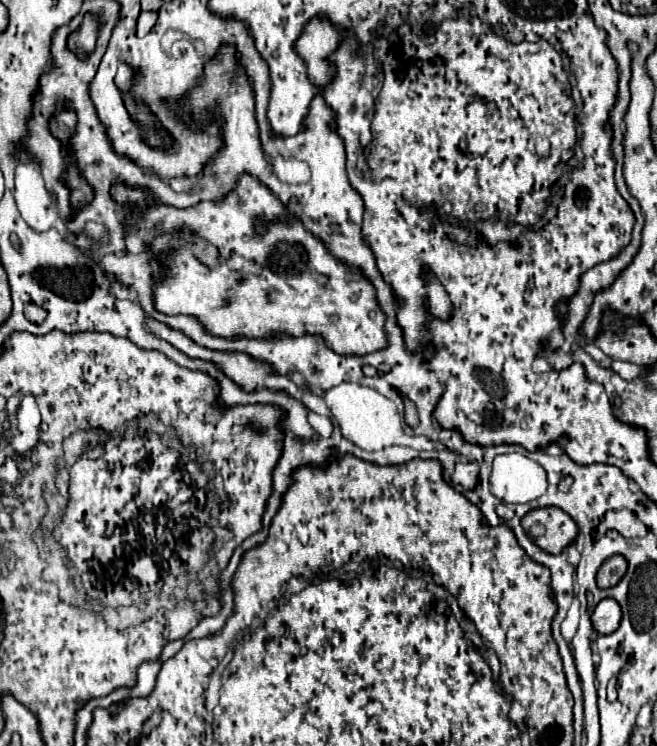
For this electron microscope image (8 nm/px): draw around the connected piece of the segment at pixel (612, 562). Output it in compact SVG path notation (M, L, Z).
M612 556L612 558L608 558L600 566L600 570L598 570L598 576L596 576L598 586L600 588L612 588L612 586L616 586L622 580L622 576L626 574L626 568L628 568L628 562L626 562L624 556Z

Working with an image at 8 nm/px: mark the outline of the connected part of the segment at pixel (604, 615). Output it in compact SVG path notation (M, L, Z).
M604 598L594 608L592 624L594 624L594 630L598 634L612 634L612 632L616 632L616 628L620 626L620 620L622 620L620 604L616 604L616 600L612 600L612 598Z

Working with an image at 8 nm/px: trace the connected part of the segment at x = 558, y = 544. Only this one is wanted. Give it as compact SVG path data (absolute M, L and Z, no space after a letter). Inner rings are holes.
M548 506L548 508L536 508L530 510L524 518L522 518L522 528L526 532L530 532L530 528L534 524L542 524L546 528L544 536L534 538L534 542L550 552L550 554L560 554L566 550L566 546L570 546L576 536L578 536L578 526L576 522L560 508Z

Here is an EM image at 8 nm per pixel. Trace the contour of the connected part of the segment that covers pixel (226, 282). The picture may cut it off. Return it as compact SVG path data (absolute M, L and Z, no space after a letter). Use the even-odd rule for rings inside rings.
M248 172L240 176L236 188L223 200L204 200L190 208L156 204L146 188L136 188L126 182L112 184L110 196L118 204L144 212L142 218L130 214L124 228L152 234L148 248L154 252L154 262L164 274L164 278L152 280L152 300L158 312L168 316L196 316L196 320L208 326L206 332L218 338L272 336L272 332L304 336L304 332L312 332L322 336L326 346L342 356L366 356L388 344L384 332L386 316L380 304L376 304L376 288L356 268L348 268L348 264L340 264L340 260L328 256L328 248L312 232L304 232L300 220L290 220L288 208L276 200L276 194L254 176L248 176ZM258 218L266 224L266 232L260 236L256 236ZM186 226L216 246L220 266L206 268L186 246L178 246L180 230ZM234 254L244 258L246 266L230 270L228 258ZM318 274L324 274L328 280L318 284ZM346 274L354 274L358 280L348 282ZM330 314L338 314L338 322L328 324Z

